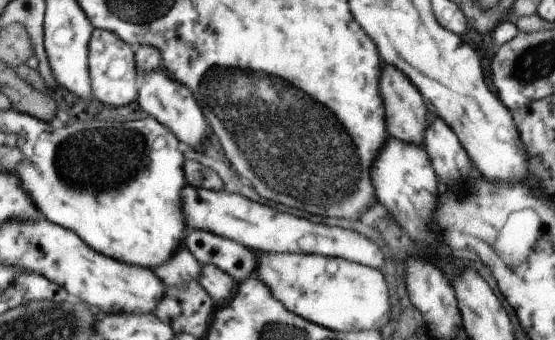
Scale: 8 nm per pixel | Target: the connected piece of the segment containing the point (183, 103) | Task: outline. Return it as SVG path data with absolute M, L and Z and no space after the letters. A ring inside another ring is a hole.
M163 67L155 69L151 73L143 73L139 78L137 101L148 115L156 116L161 123L175 132L183 145L187 143L194 151L203 153L203 147L205 147L209 133L209 129L207 129L209 124L195 93L187 85L183 85L181 81L174 79Z

